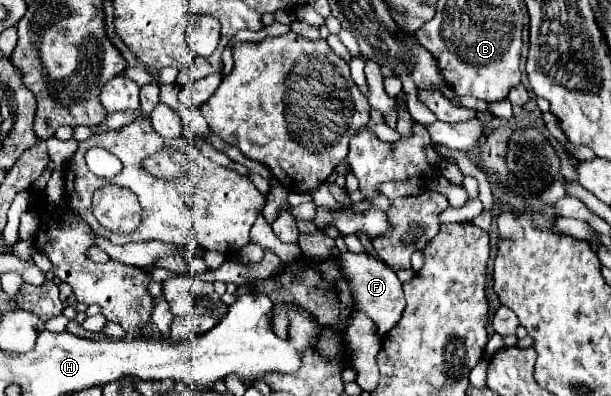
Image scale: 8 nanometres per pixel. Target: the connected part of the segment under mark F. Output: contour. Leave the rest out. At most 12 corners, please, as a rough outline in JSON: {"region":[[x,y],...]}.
{"region":[[342,254],[356,310],[386,336],[406,306],[382,260]]}

